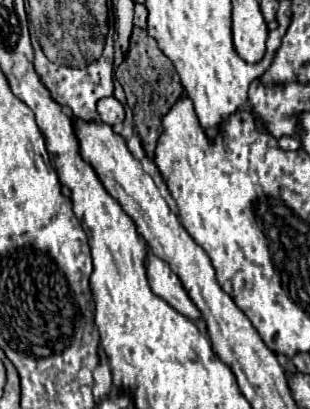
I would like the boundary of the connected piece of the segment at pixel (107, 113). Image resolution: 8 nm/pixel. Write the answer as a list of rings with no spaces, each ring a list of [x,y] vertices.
[[[104,97],[104,99],[100,99],[98,105],[96,105],[96,109],[98,109],[98,115],[100,115],[102,123],[116,125],[116,123],[124,121],[124,107],[122,107],[122,103],[116,97]]]

